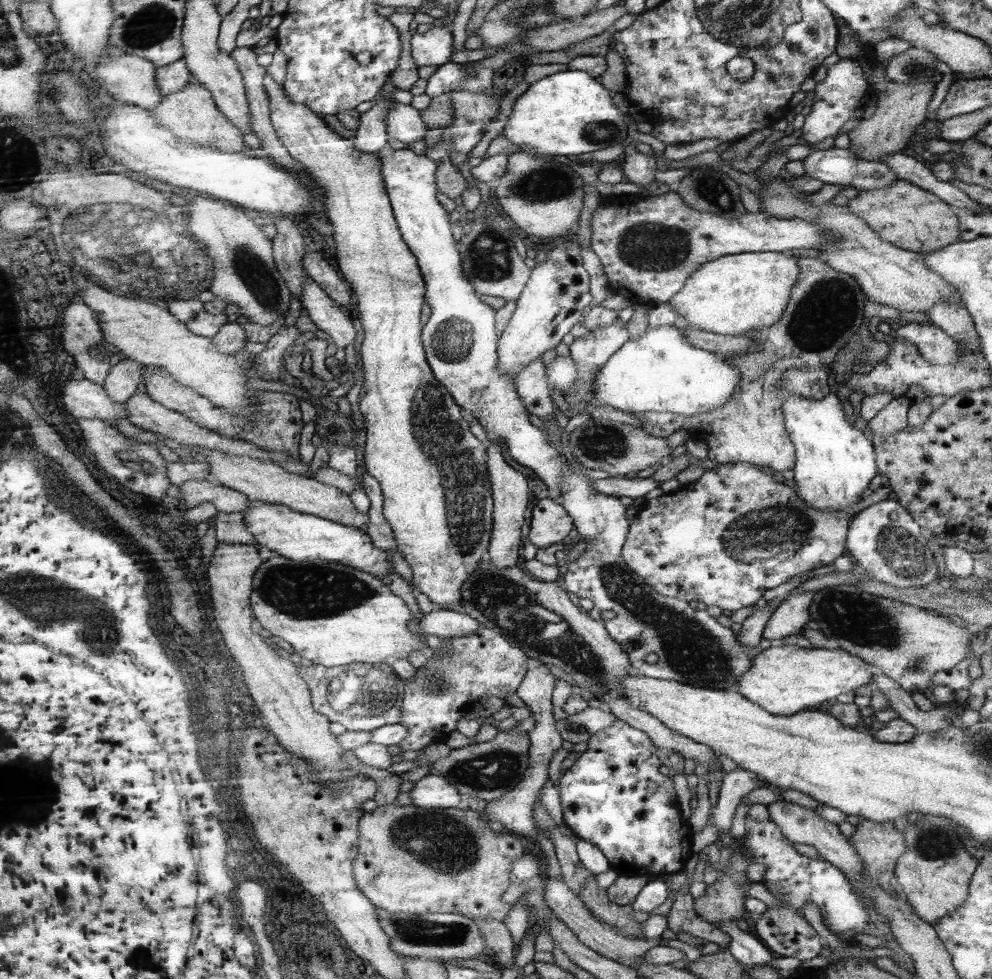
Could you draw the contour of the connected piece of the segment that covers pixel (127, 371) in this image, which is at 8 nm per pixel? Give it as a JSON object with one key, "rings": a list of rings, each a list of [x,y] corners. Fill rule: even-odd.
{"rings":[[[121,360],[108,371],[103,387],[114,402],[124,403],[138,391],[138,384],[143,380],[145,366],[136,360]]]}

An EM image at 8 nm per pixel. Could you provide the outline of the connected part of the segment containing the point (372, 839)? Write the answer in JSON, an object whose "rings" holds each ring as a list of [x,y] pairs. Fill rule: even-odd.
{"rings":[[[397,802],[379,805],[372,812],[366,812],[359,817],[359,845],[358,858],[354,861],[353,875],[356,884],[362,894],[371,901],[377,909],[385,910],[394,914],[395,912],[405,912],[406,914],[428,914],[430,912],[442,912],[450,914],[461,914],[466,918],[493,918],[494,920],[503,921],[512,908],[510,903],[502,900],[502,894],[510,886],[510,870],[513,870],[515,860],[525,854],[524,842],[520,840],[520,835],[510,831],[501,833],[494,832],[488,821],[485,821],[481,814],[476,818],[476,811],[469,808],[422,808],[412,805],[399,805]]]}

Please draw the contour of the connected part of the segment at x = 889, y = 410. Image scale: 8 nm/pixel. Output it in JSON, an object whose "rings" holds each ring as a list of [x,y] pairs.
{"rings":[[[892,399],[874,418],[867,421],[868,430],[872,431],[874,436],[891,435],[903,431],[909,425],[908,408],[910,408],[910,399]]]}

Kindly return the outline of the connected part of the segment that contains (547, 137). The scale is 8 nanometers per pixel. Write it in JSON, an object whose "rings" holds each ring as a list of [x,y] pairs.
{"rings":[[[568,68],[530,84],[529,89],[516,99],[502,135],[516,146],[531,146],[531,151],[527,152],[530,155],[555,159],[570,158],[574,154],[578,156],[599,151],[606,149],[606,146],[623,142],[627,138],[626,128],[629,127],[629,124],[624,122],[624,115],[616,108],[610,91],[602,86],[602,82],[598,82],[598,78],[592,78],[589,72]]]}

